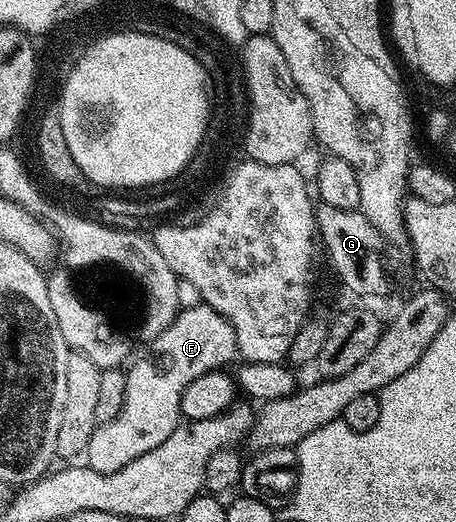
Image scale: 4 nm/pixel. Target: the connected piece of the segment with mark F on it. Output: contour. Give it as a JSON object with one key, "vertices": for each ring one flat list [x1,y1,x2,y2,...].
{"vertices":[[201,302,195,307,184,307,179,310,178,315,154,339,149,340,146,355,142,355,138,360,135,358,129,364,130,372,126,375,126,388,122,391,122,408,115,413,114,419,99,422,97,429,92,433,92,441,88,441,84,459,96,473,116,473,118,469,124,469,128,461,136,461,136,457,144,457,148,449,156,449,156,445,161,445,183,422,182,398,184,389,209,371,217,371,225,368,225,363,230,363,233,359,239,358,238,342,236,333,232,329,230,320,226,319,216,309,212,309,207,303]]}

